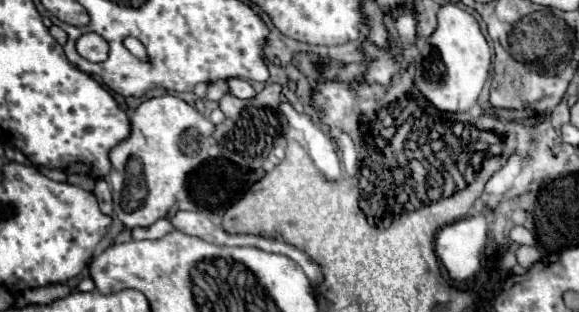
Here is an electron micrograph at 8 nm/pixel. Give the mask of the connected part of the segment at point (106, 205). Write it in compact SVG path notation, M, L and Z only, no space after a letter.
M99 178L99 180L95 182L95 190L93 190L93 194L95 194L95 196L97 196L97 200L99 200L101 212L111 214L111 212L113 212L113 202L111 202L111 186L109 186L103 178Z

